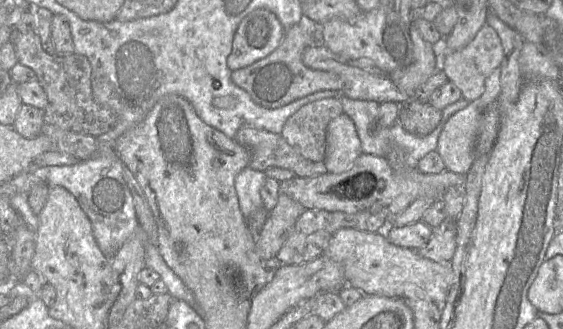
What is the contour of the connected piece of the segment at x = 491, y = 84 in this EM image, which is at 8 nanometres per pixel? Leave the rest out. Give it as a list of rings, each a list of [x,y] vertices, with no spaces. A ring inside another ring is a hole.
[[[494,69],[486,79],[483,95],[470,102],[463,110],[457,112],[446,122],[438,139],[437,152],[445,165],[445,170],[465,176],[470,170],[476,156],[474,152],[478,135],[481,112],[490,104],[497,102],[500,94],[500,73],[501,69]]]

